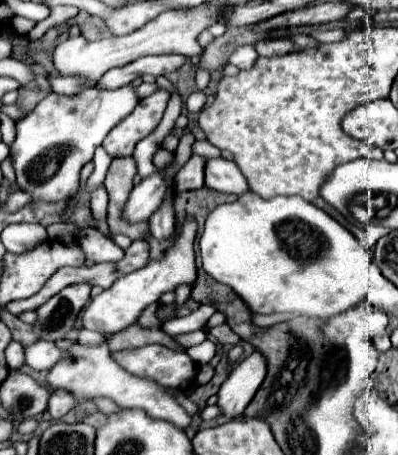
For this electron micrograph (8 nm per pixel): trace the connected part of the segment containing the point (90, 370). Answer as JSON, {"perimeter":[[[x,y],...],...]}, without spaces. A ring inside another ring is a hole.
{"perimeter":[[[106,341],[98,345],[82,345],[74,343],[68,349],[68,355],[64,355],[46,375],[46,387],[52,391],[68,391],[78,399],[98,399],[98,397],[108,397],[112,399],[118,407],[124,409],[142,409],[154,419],[164,419],[170,421],[182,429],[190,425],[190,415],[178,405],[178,401],[168,393],[166,387],[158,385],[154,379],[146,377],[136,377],[132,373],[126,373],[116,359],[112,357],[112,351]]]}

